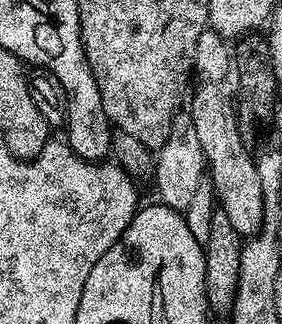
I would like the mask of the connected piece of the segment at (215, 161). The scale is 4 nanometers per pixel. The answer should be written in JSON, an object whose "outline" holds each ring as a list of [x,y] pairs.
{"outline":[[[214,29],[202,31],[199,41],[196,42],[194,55],[194,70],[192,73],[192,91],[188,96],[188,115],[196,126],[196,135],[199,137],[201,149],[204,150],[208,165],[208,178],[214,188],[214,195],[219,211],[228,217],[228,222],[235,227],[236,232],[244,238],[257,236],[261,232],[264,214],[264,198],[261,189],[260,174],[257,161],[253,153],[249,152],[249,145],[239,130],[237,113],[237,83],[233,71],[233,57],[225,37]]]}

